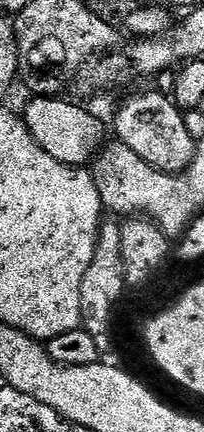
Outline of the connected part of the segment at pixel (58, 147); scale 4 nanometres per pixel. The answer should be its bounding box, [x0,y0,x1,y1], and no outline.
[21,96,104,166]

